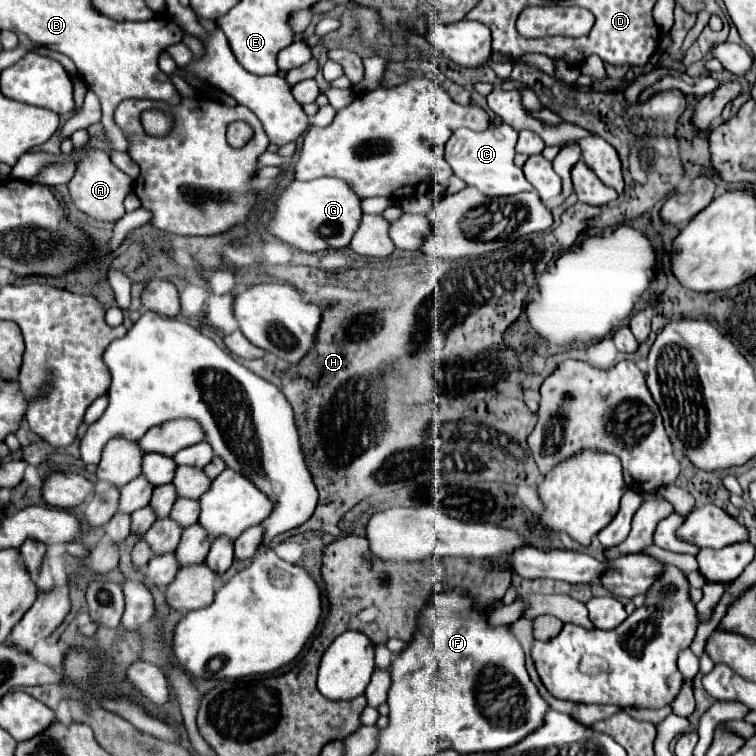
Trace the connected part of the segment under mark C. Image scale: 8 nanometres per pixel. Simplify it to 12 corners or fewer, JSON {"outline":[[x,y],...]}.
{"outline":[[507,123],[457,129],[445,157],[489,197],[531,191]]}

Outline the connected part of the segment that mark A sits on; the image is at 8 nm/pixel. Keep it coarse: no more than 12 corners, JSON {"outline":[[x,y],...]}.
{"outline":[[87,129],[71,135],[83,151],[69,181],[73,203],[101,221],[125,215],[129,175],[97,149]]}

